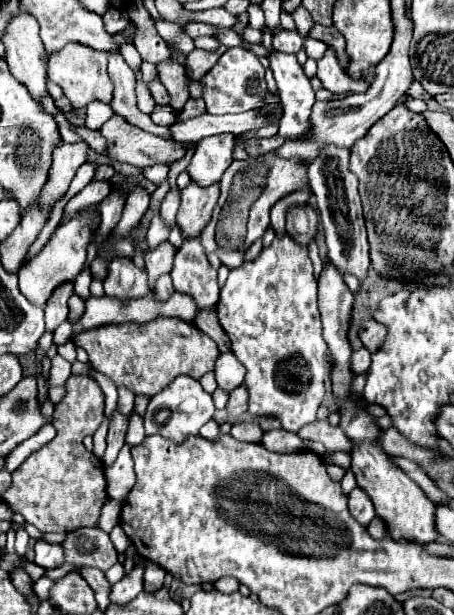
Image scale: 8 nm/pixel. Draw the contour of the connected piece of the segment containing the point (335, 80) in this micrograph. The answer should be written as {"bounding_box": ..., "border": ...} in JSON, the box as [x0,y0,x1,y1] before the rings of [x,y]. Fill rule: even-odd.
{"bounding_box":[317,47,369,93],"border":[[[329,47],[317,63],[319,63],[317,77],[323,81],[325,89],[329,89],[333,93],[345,93],[345,91],[363,93],[369,89],[369,83],[365,83],[365,81],[349,81],[347,73],[339,65],[339,59],[337,59],[337,53],[333,47]]]}

